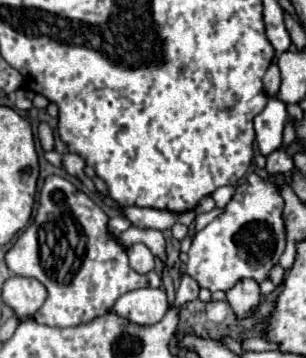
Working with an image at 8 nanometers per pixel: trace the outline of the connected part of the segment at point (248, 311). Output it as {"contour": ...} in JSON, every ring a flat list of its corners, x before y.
{"contour":[[242,279,240,283,236,283,236,287,232,287,226,293,226,301,228,301,230,309,234,311,236,319,252,317,256,313,256,307,258,307,260,299,262,299,260,287,252,279]]}

